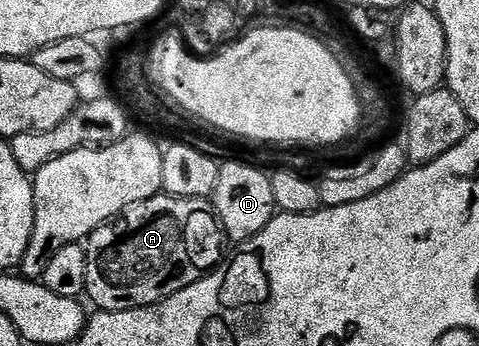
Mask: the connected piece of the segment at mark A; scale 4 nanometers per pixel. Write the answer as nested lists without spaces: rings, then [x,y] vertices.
[[[158,195],[138,205],[132,205],[108,225],[99,226],[84,242],[87,255],[84,296],[90,297],[97,304],[98,310],[107,313],[159,303],[175,295],[175,291],[191,287],[191,283],[216,269],[223,260],[221,241],[223,242],[223,230],[208,200],[199,197]]]

